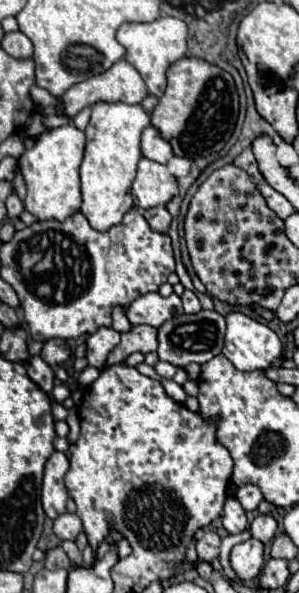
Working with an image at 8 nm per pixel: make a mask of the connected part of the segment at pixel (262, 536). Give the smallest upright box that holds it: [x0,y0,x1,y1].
[250,515,278,543]

